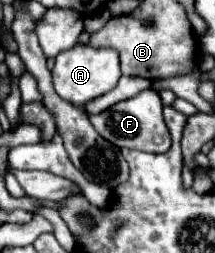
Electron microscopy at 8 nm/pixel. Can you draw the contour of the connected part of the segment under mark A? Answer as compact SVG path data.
M74 45L72 49L56 55L52 77L54 77L54 89L64 101L84 107L88 101L116 87L118 79L122 77L118 65L118 53L114 49L92 49L90 45Z

